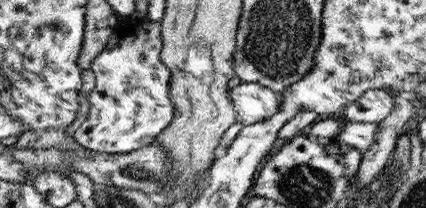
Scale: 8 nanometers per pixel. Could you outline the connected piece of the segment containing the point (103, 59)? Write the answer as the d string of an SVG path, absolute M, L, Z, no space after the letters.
M128 17L116 24L109 42L91 63L96 86L89 95L89 114L72 136L74 140L105 154L133 153L157 140L175 112L169 96L171 71L160 59L161 51L161 22L147 18L133 22Z

